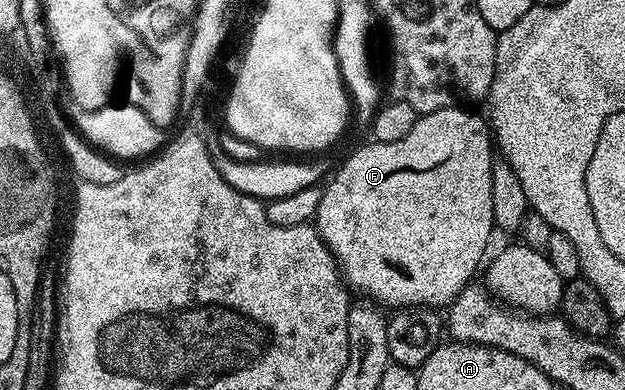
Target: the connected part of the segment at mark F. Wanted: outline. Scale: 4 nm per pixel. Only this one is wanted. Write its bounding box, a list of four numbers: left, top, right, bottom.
[315,106,495,309]

